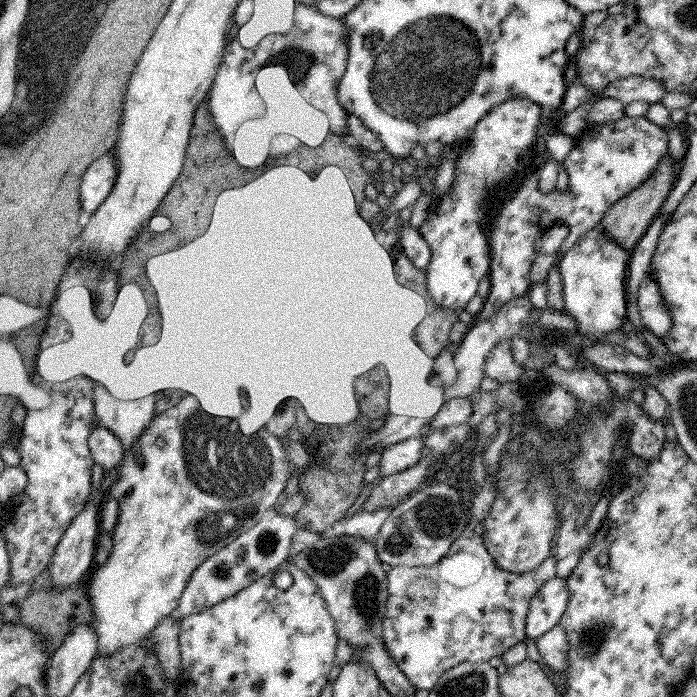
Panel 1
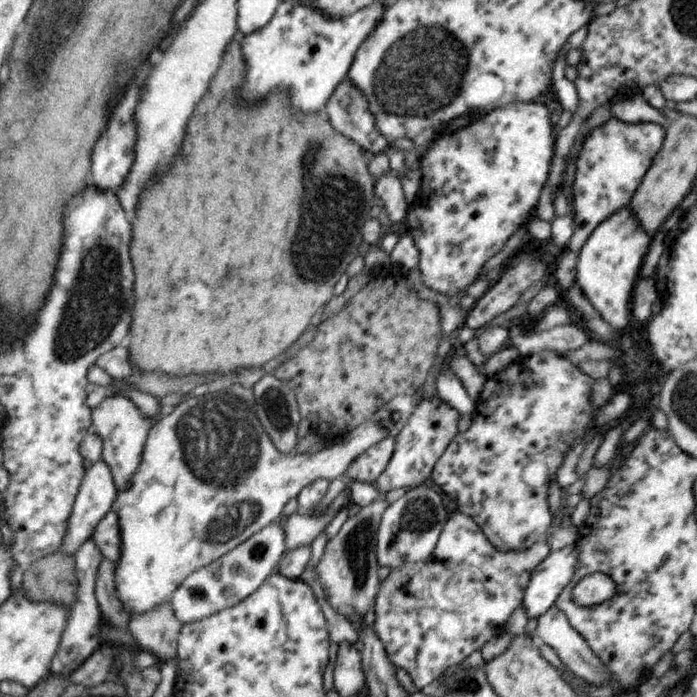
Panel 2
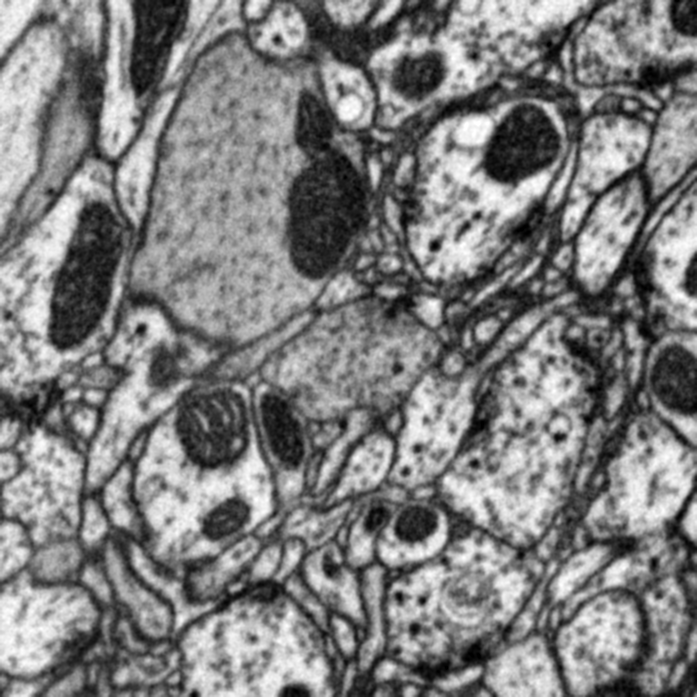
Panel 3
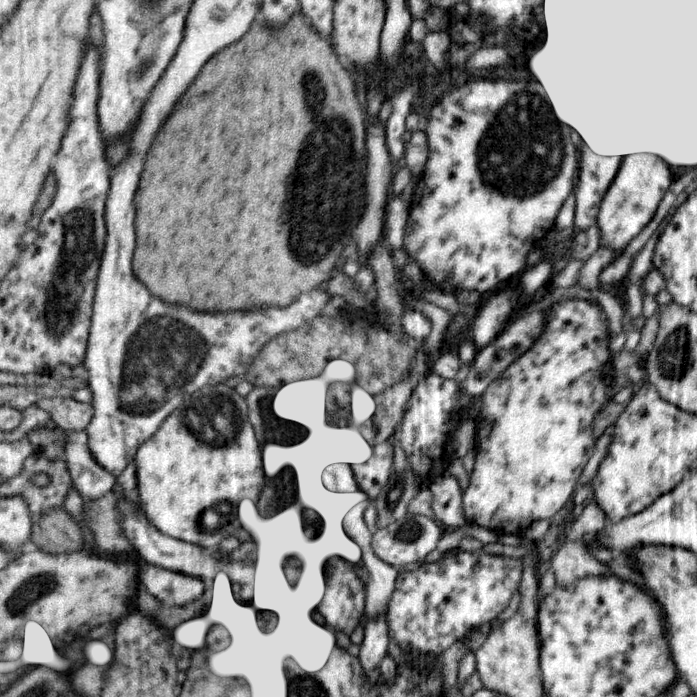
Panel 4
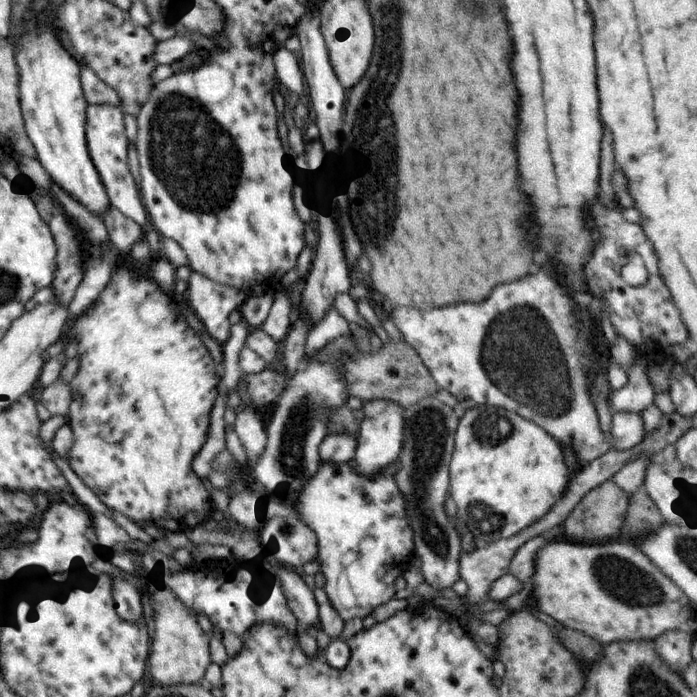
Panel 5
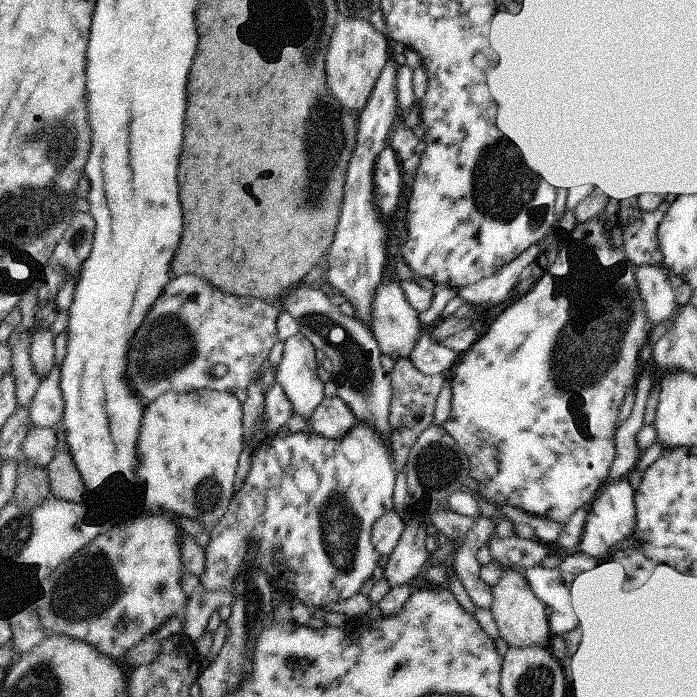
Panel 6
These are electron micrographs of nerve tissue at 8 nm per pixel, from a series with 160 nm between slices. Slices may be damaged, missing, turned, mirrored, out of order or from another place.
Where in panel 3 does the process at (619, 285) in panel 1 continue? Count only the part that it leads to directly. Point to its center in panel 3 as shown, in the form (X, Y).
(600, 249)

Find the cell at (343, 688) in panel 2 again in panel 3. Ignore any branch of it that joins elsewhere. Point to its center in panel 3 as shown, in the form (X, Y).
(347, 638)

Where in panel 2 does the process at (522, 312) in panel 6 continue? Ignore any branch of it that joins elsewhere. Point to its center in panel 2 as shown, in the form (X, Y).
(495, 469)

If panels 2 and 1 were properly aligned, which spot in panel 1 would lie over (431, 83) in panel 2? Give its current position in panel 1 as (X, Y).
(436, 78)

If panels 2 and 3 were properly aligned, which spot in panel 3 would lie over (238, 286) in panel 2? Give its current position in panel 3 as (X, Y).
(232, 276)

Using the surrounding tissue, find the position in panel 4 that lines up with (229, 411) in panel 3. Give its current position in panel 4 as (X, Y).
(232, 409)

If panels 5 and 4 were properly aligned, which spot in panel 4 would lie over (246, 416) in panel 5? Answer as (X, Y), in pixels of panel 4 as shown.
(442, 430)

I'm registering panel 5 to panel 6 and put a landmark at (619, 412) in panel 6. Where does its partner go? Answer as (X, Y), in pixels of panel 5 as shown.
(61, 410)

